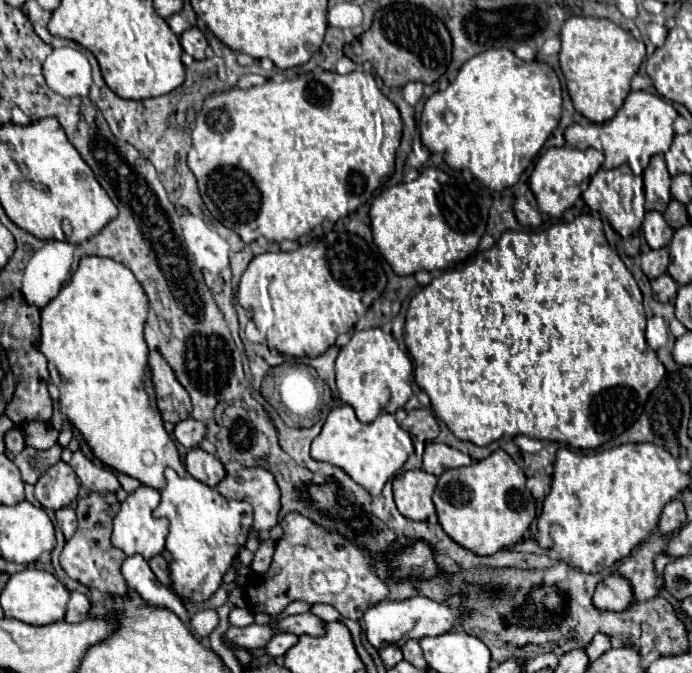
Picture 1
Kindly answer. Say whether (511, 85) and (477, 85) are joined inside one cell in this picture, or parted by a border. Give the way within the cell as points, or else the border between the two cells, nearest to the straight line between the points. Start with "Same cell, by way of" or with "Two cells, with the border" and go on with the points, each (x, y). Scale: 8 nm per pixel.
Same cell, by way of (494, 82)

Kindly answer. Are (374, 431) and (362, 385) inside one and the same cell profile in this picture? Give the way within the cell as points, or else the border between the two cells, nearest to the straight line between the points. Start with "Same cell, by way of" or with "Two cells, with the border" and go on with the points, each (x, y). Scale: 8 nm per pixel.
Two cells, with the border (341, 403), (352, 406), (357, 418), (362, 423), (373, 422), (383, 412), (394, 413)

